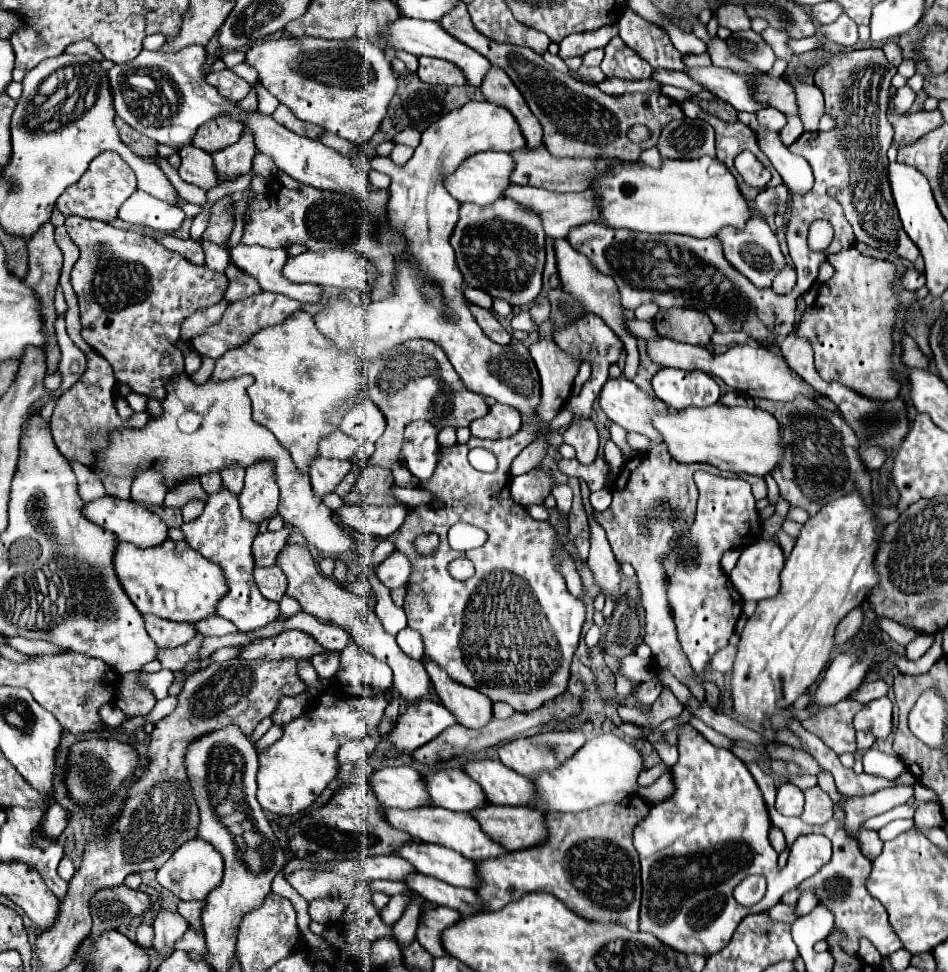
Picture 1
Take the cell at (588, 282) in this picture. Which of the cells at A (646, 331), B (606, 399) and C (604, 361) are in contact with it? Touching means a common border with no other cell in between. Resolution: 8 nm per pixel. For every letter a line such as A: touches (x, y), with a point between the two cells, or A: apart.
A: touches (628, 331)
B: touches (626, 378)
C: touches (608, 327)

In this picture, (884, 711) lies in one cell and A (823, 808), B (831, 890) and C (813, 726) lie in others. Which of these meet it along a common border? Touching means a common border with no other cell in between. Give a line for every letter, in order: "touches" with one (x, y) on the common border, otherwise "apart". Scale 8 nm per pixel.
A: apart
B: apart
C: touches (854, 716)

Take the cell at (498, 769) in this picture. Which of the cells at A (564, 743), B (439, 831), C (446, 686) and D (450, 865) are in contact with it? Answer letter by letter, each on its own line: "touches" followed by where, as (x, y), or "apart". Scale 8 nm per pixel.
A: touches (511, 769)
B: apart
C: apart
D: apart

